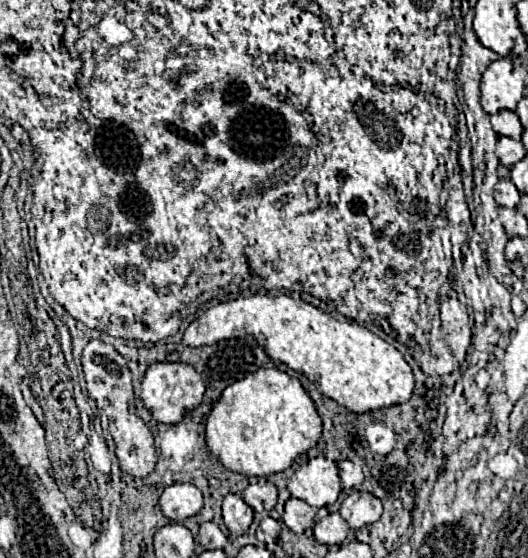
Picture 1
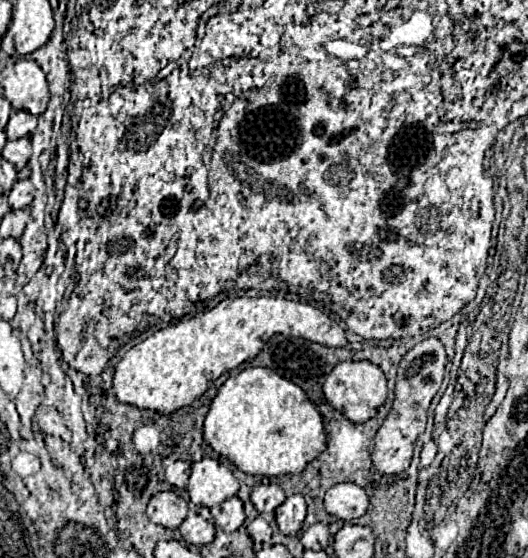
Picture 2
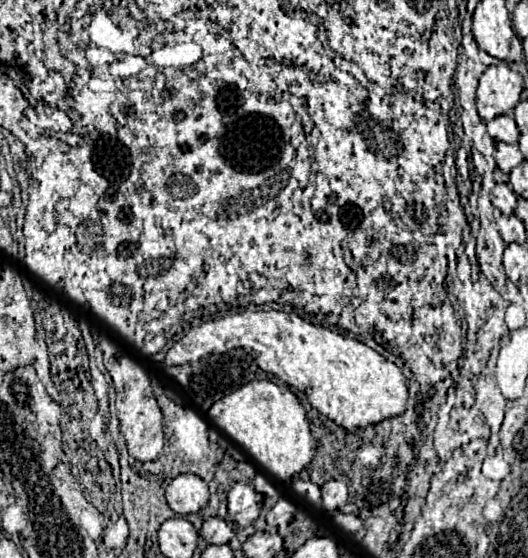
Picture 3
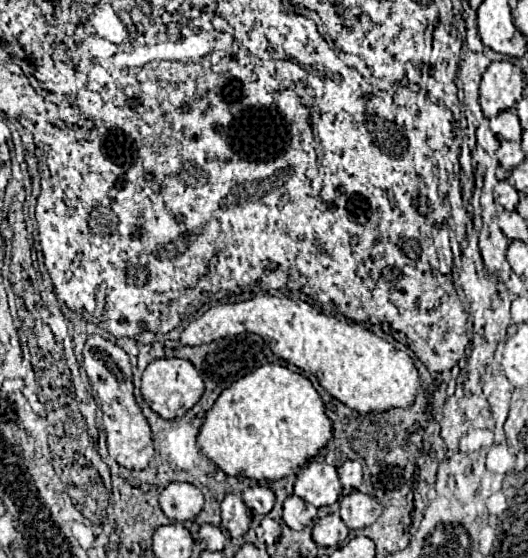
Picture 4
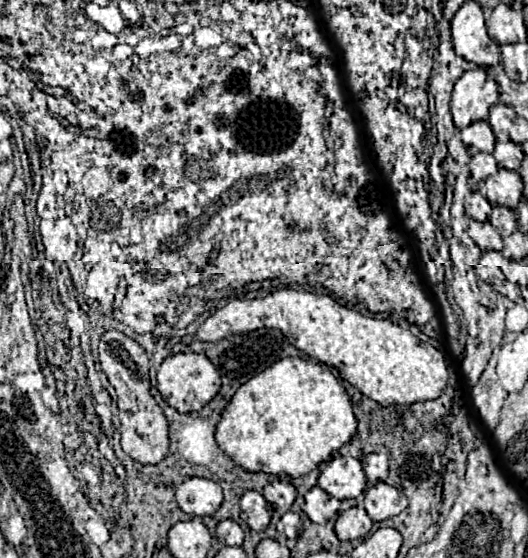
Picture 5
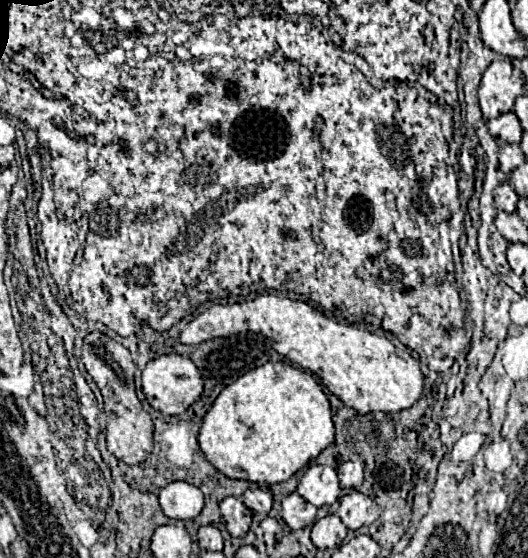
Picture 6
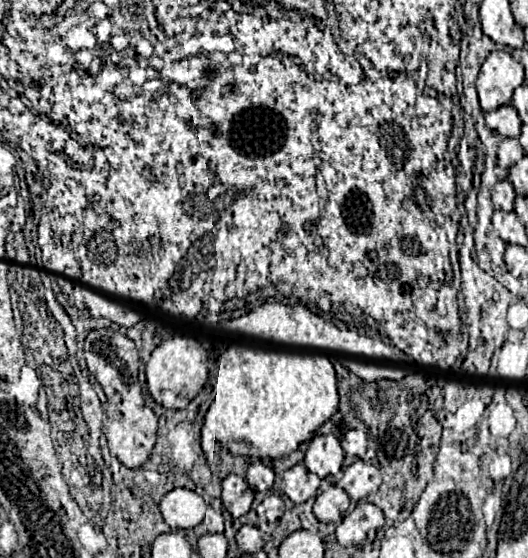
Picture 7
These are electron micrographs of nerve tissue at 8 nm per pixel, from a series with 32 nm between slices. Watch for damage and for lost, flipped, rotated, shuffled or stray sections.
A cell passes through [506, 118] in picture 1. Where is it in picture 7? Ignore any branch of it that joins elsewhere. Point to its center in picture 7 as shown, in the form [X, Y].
[506, 121]

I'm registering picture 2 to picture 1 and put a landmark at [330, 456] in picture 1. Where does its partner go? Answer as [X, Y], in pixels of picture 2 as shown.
[197, 456]

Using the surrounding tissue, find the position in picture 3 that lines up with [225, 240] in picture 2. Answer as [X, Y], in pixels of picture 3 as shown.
[292, 253]

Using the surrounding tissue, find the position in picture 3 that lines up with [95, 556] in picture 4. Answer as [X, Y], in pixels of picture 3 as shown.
[103, 546]

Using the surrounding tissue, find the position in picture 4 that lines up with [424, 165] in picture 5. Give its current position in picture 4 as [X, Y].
[455, 154]

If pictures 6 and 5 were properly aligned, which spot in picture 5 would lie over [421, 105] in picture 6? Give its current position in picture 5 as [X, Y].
[390, 116]

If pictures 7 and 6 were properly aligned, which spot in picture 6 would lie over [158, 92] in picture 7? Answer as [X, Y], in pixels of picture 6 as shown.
[160, 68]

